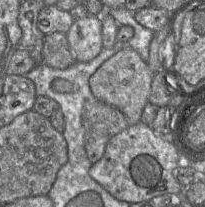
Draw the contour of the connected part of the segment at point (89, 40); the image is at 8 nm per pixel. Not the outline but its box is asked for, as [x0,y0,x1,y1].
[66,16,103,62]

